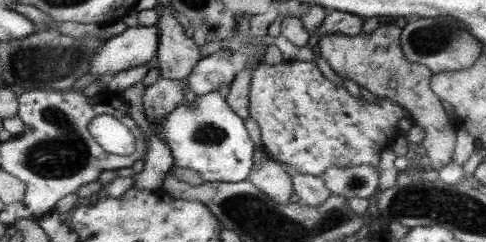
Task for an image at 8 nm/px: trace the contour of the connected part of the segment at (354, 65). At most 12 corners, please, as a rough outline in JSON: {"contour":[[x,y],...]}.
{"contour":[[401,28],[329,32],[317,52],[336,75],[405,107],[413,147],[438,171],[457,125],[432,71],[403,55]]}

